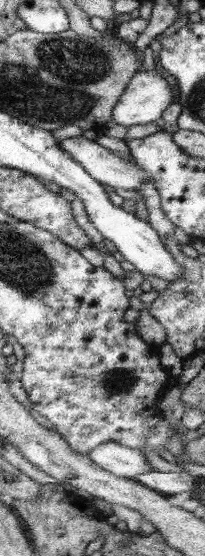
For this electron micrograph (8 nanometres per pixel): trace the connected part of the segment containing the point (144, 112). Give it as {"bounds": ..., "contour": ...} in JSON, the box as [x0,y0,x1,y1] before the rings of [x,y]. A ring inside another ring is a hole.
{"bounds":[112,71,173,128],"contour":[[[137,71],[113,107],[112,121],[128,128],[153,123],[173,102],[173,88],[158,71]]]}

